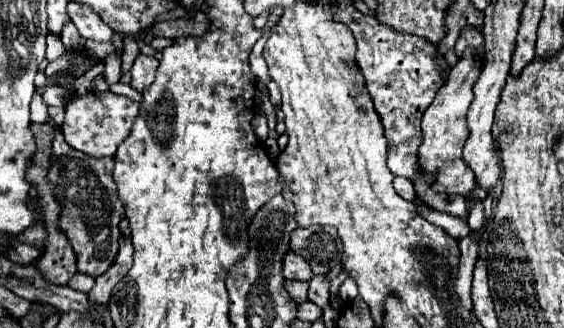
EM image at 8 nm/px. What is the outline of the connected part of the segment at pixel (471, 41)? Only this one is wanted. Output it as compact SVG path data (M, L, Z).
M467 25L461 31L461 37L457 39L457 45L455 45L457 55L461 55L467 47L477 47L479 51L483 51L483 33L479 29L473 29L471 25Z

